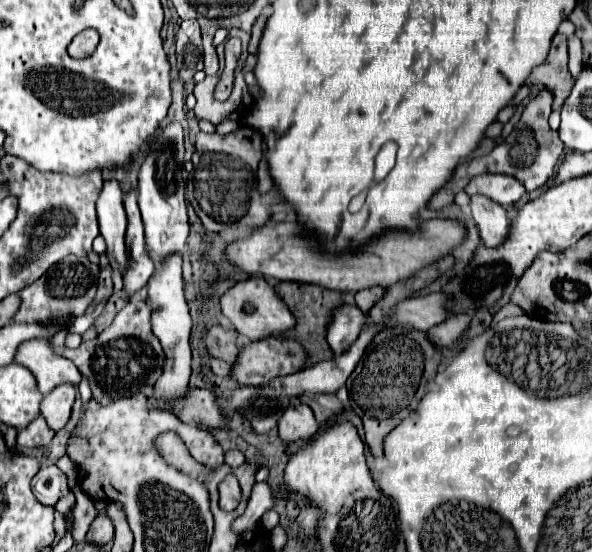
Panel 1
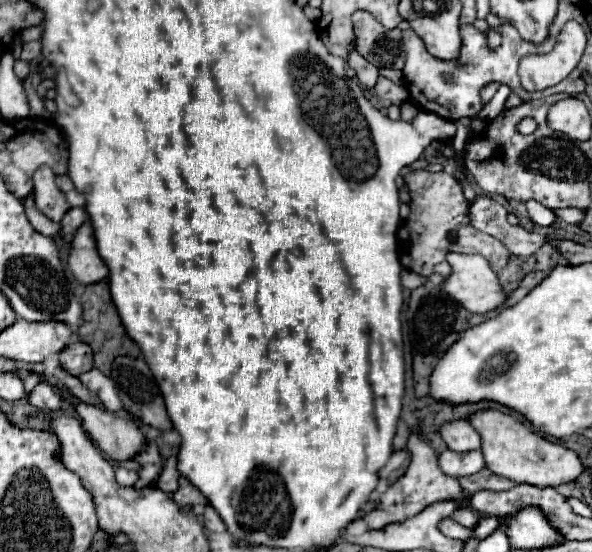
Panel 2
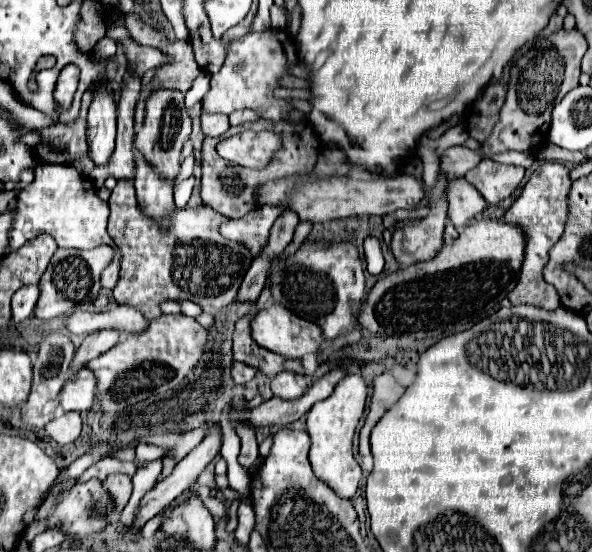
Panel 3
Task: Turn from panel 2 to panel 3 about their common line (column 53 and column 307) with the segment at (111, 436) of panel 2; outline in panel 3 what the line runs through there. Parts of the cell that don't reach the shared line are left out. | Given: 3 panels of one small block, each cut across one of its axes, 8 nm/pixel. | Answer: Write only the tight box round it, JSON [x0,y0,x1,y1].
[272,370,308,400]

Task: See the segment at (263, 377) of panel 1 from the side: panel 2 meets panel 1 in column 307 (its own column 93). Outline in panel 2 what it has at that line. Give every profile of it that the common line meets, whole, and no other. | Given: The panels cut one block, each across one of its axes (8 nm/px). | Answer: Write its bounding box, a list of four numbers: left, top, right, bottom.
[60,342,94,376]

